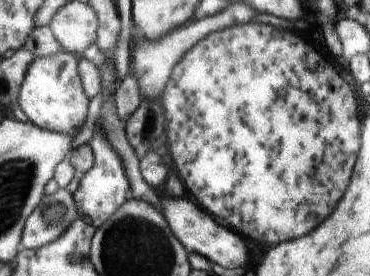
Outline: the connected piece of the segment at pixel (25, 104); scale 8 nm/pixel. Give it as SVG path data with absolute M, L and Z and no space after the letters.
M62 52L48 58L38 58L28 70L28 76L24 80L24 86L20 90L20 102L16 104L32 124L74 138L84 124L86 110L88 110L90 98L86 96L86 90L82 86L80 74L78 74L78 56Z

